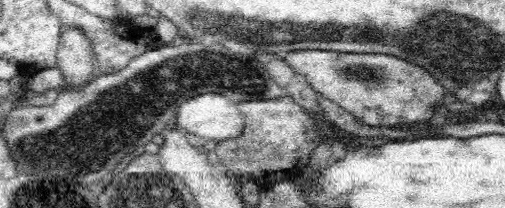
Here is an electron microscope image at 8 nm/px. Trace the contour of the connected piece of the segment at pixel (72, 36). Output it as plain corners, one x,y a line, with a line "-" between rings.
63,28
57,49
57,64
64,77
64,88
84,88
96,75
93,49
86,34
74,28

